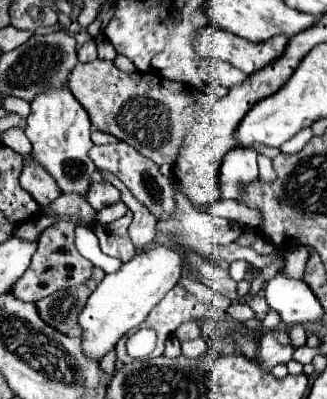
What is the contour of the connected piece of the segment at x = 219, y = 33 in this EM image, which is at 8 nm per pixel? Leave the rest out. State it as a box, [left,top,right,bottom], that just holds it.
[193,25,287,75]

